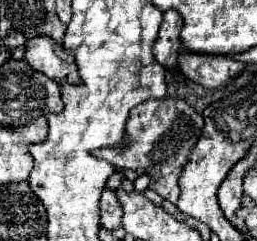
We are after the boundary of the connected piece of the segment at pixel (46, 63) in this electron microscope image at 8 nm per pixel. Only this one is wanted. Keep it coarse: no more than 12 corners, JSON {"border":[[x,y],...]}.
{"border":[[37,36],[25,52],[31,68],[57,84],[81,84],[73,60],[53,40]]}

